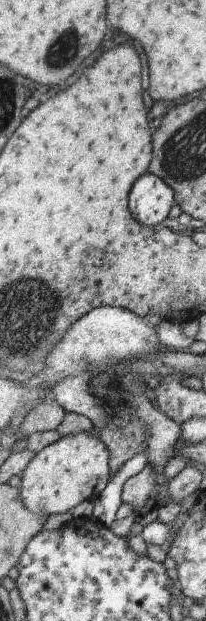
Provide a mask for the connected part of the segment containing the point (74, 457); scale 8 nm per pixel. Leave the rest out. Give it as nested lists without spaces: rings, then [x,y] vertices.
[[[94,430],[66,436],[41,449],[38,457],[35,457],[22,473],[25,504],[33,512],[54,515],[54,513],[68,513],[86,499],[99,499],[111,482],[112,456],[111,449]]]

